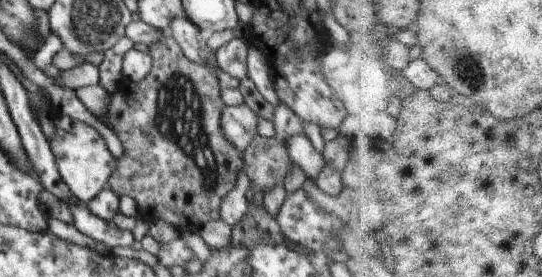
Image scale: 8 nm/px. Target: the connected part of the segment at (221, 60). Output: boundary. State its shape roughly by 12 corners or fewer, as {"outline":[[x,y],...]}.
{"outline":[[234,38],[214,52],[215,62],[238,81],[247,78],[245,40]]}

